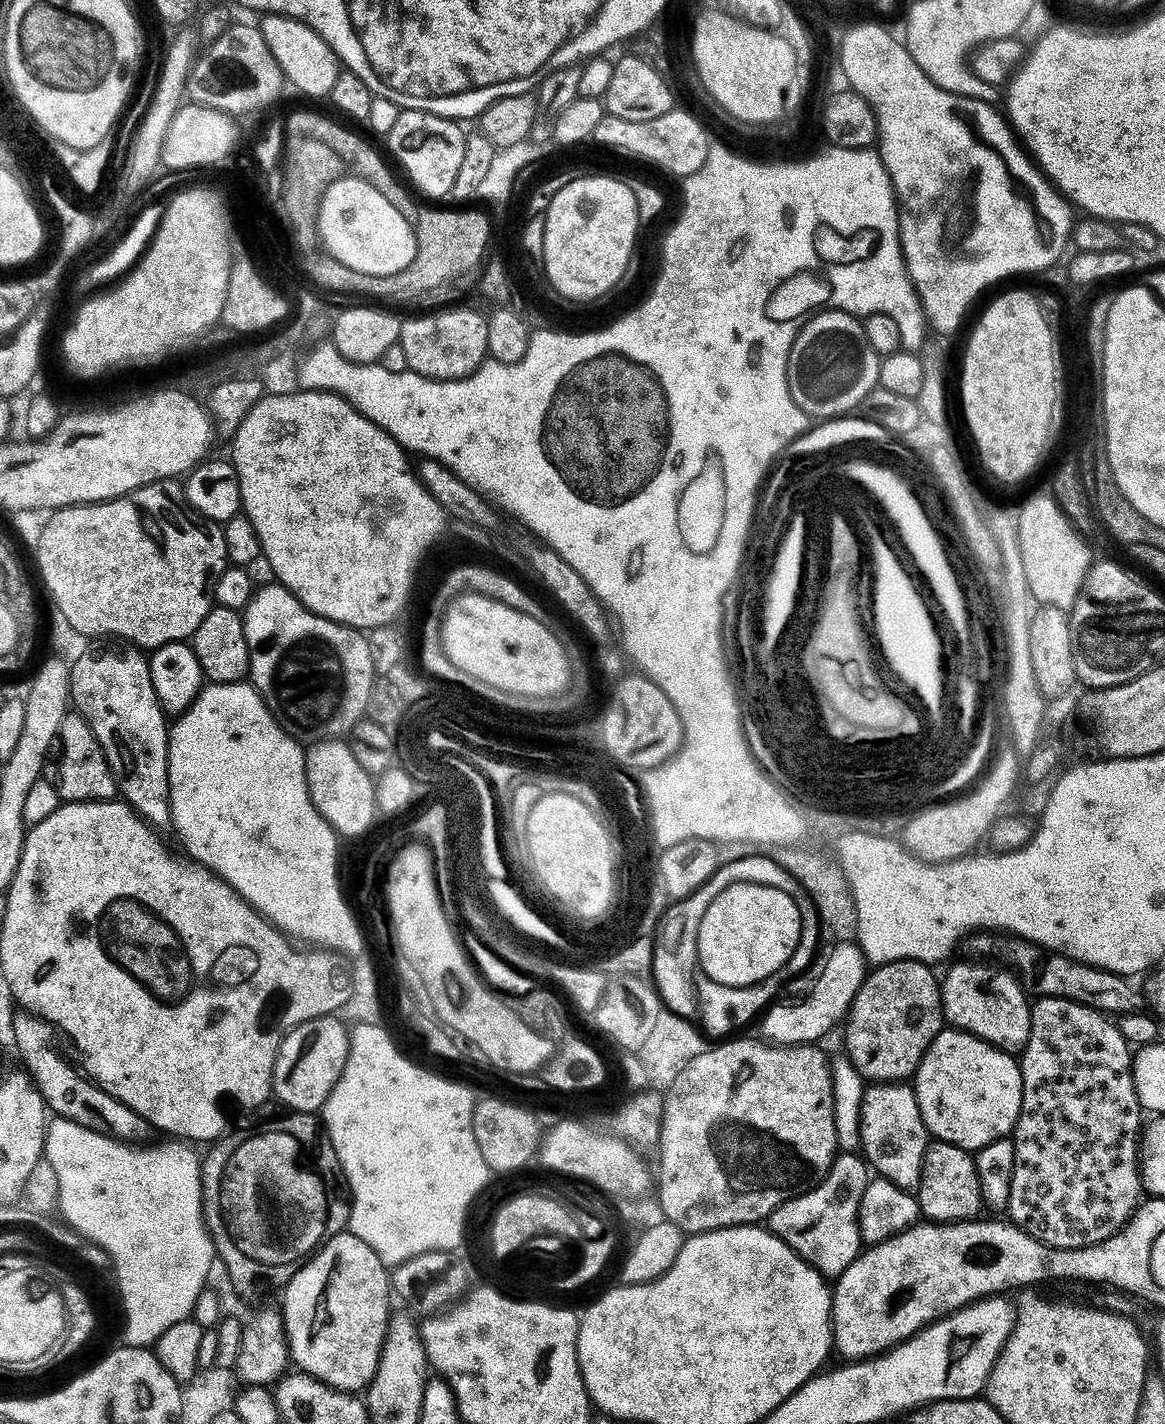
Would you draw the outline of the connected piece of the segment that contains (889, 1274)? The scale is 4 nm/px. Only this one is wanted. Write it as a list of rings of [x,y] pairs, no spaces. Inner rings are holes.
[[[920,1222],[915,1228],[908,1229],[900,1236],[895,1236],[893,1240],[888,1240],[885,1244],[878,1244],[861,1251],[860,1257],[848,1267],[835,1281],[832,1294],[832,1326],[834,1329],[834,1344],[848,1362],[859,1362],[869,1358],[875,1358],[904,1341],[912,1339],[917,1332],[928,1327],[937,1318],[943,1317],[945,1313],[951,1314],[967,1308],[968,1305],[977,1303],[981,1298],[992,1298],[1003,1290],[1007,1284],[1017,1284],[1024,1288],[1027,1284],[1032,1286],[1043,1285],[1040,1278],[1040,1248],[1036,1248],[1036,1239],[1029,1232],[1023,1232],[1011,1222],[1005,1224],[980,1224],[981,1222],[965,1222],[963,1224],[938,1224],[935,1222]]]

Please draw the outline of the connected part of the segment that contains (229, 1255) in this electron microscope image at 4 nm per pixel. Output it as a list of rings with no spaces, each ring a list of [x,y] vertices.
[[[234,1132],[221,1137],[215,1141],[208,1154],[204,1154],[201,1161],[201,1184],[203,1186],[203,1212],[205,1224],[208,1226],[208,1231],[212,1235],[212,1243],[214,1244],[217,1252],[217,1257],[224,1262],[231,1278],[231,1287],[234,1289],[235,1294],[244,1300],[250,1300],[258,1294],[258,1282],[264,1278],[271,1276],[271,1269],[265,1267],[248,1258],[242,1250],[238,1249],[238,1244],[234,1242],[233,1236],[229,1232],[228,1224],[225,1222],[223,1212],[221,1210],[221,1184],[225,1178],[227,1166],[230,1164],[230,1159],[234,1158],[238,1148],[243,1144],[241,1136],[234,1134]]]

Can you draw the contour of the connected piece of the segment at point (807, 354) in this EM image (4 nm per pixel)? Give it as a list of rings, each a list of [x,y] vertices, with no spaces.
[[[824,310],[813,315],[800,329],[788,363],[788,385],[794,402],[813,421],[827,422],[847,417],[856,407],[863,405],[868,395],[880,388],[882,358],[872,349],[864,333],[864,325],[857,317],[846,312]]]

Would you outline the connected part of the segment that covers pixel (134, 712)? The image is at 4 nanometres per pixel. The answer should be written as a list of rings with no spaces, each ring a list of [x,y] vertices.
[[[135,646],[116,647],[120,648],[84,652],[75,657],[71,703],[94,730],[116,777],[119,795],[128,807],[157,829],[169,827],[172,824],[172,779],[168,769],[170,720],[154,690],[149,657]]]

